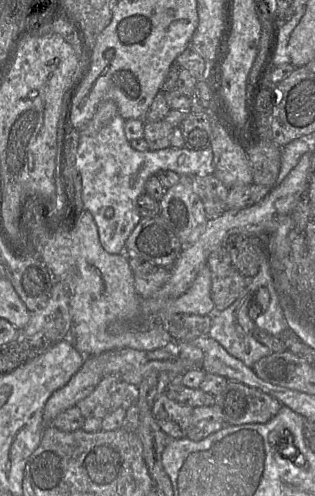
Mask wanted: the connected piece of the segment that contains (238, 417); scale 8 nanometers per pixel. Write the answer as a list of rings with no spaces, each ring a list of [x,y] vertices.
[[[228,381],[225,389],[214,395],[214,400],[213,406],[218,408],[226,426],[267,423],[283,406],[276,398],[237,381]]]

